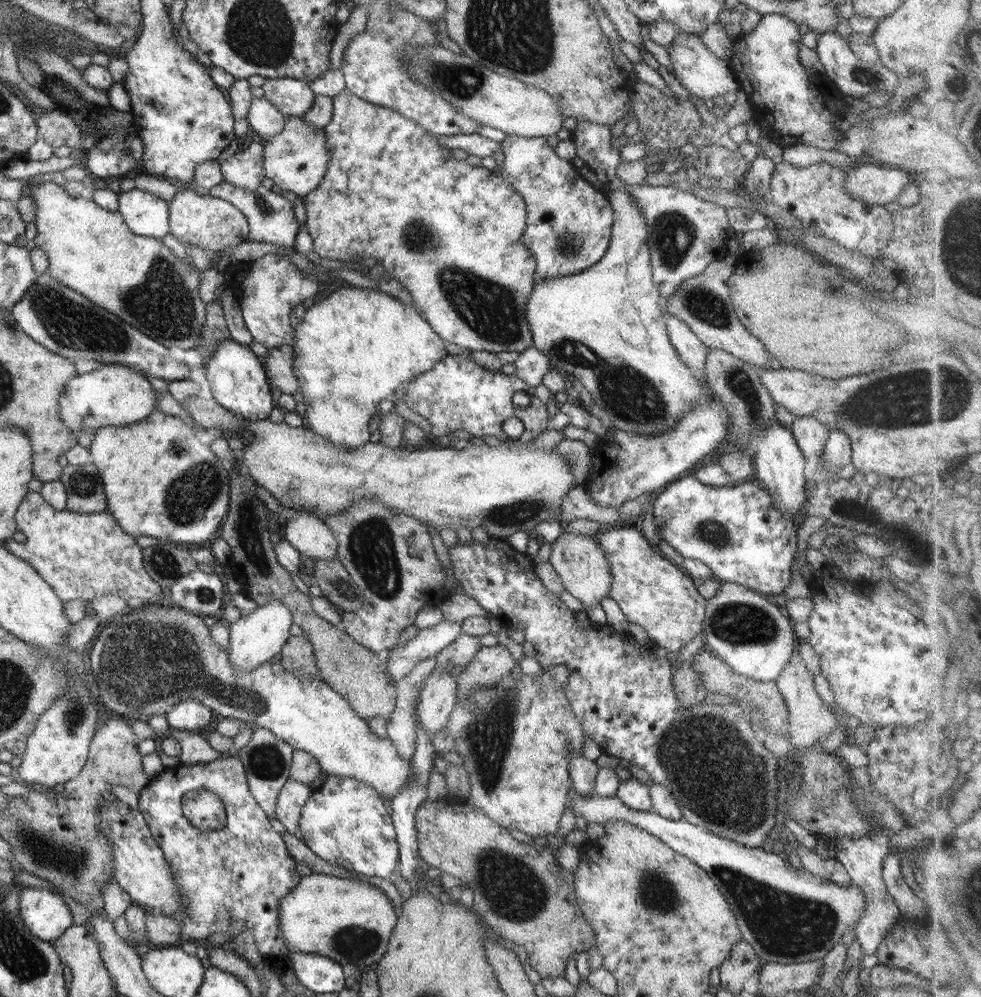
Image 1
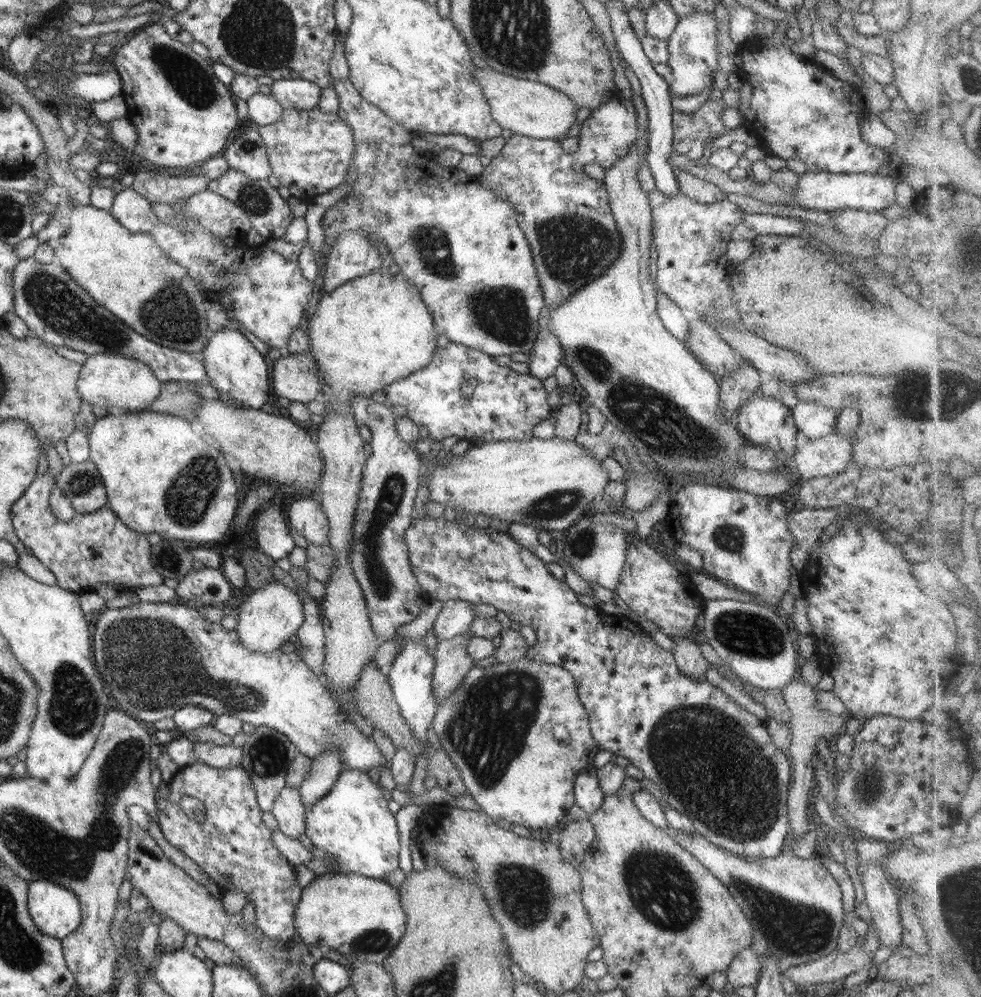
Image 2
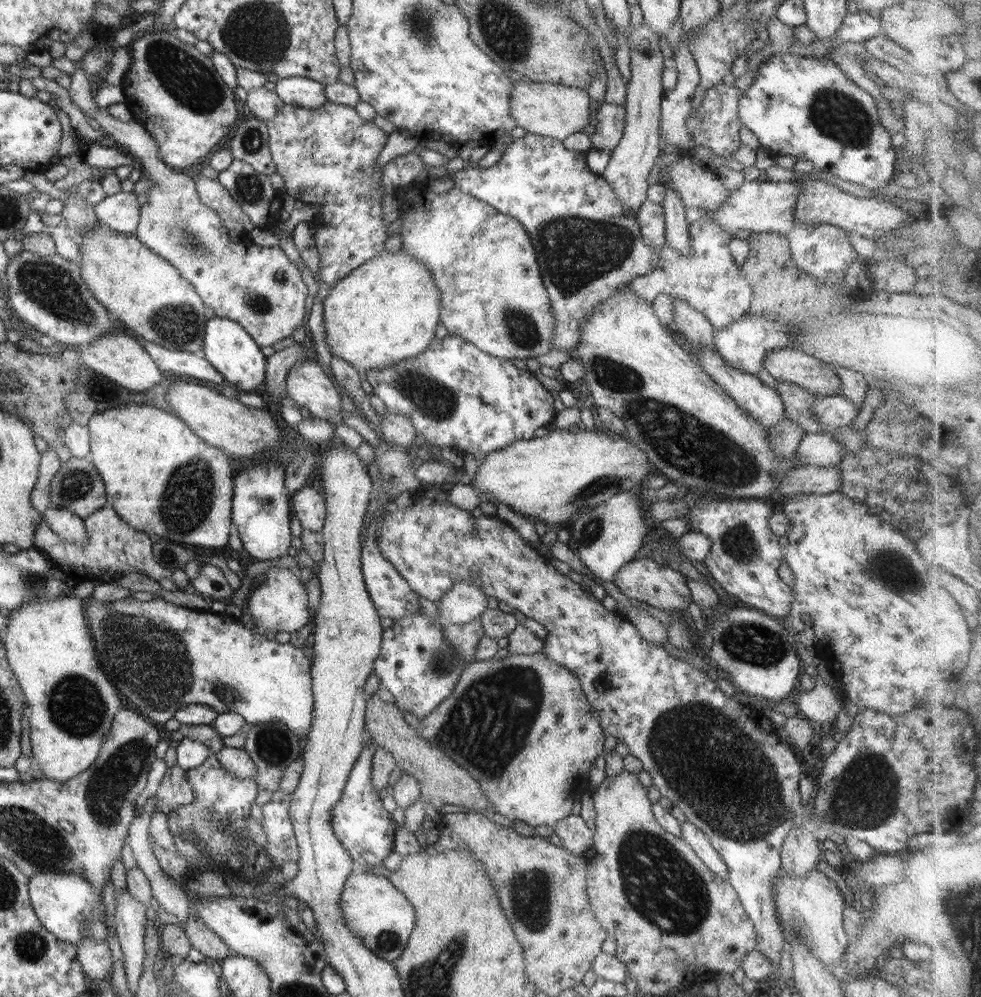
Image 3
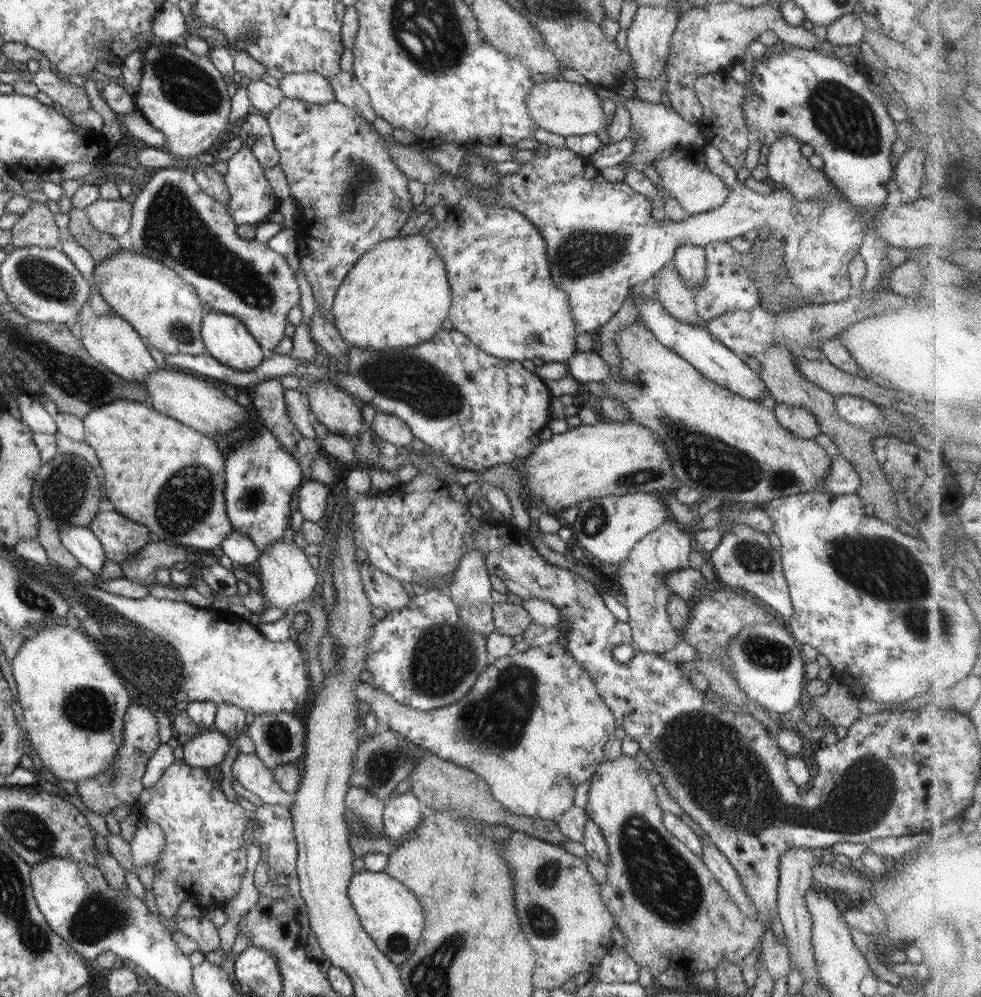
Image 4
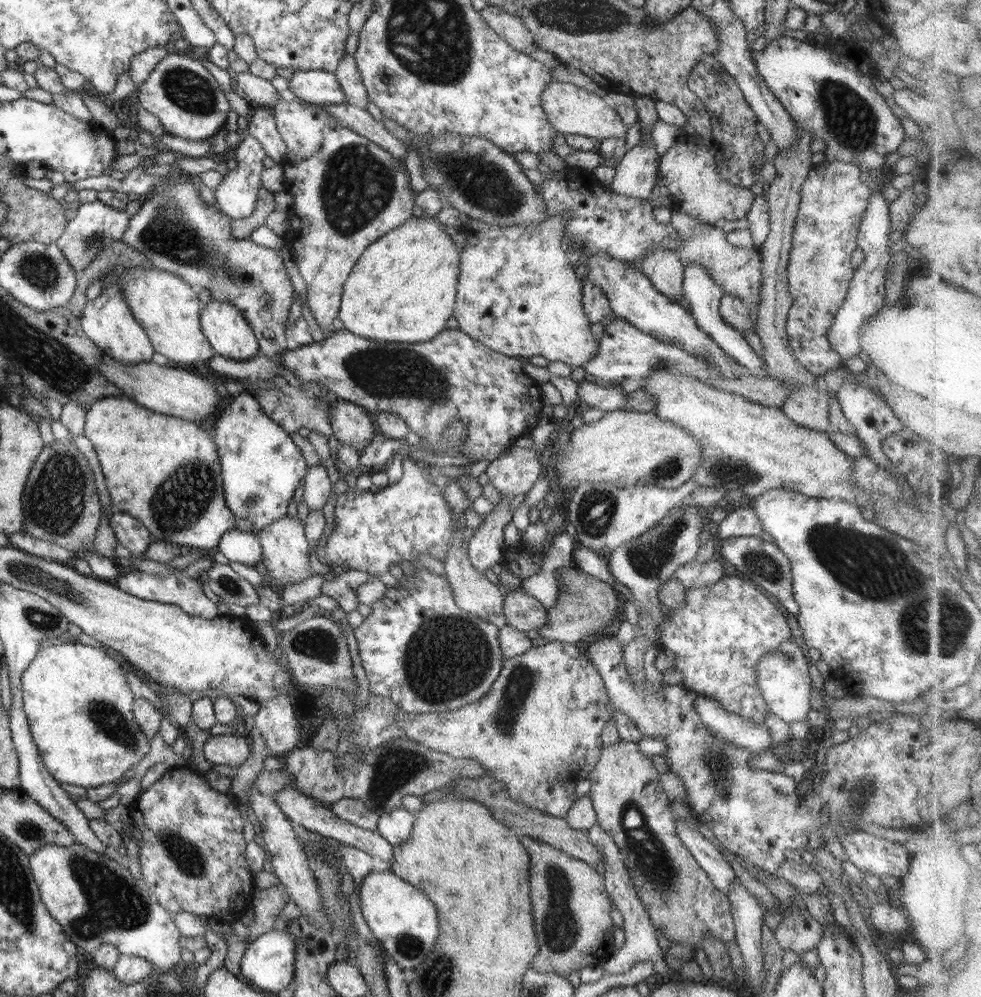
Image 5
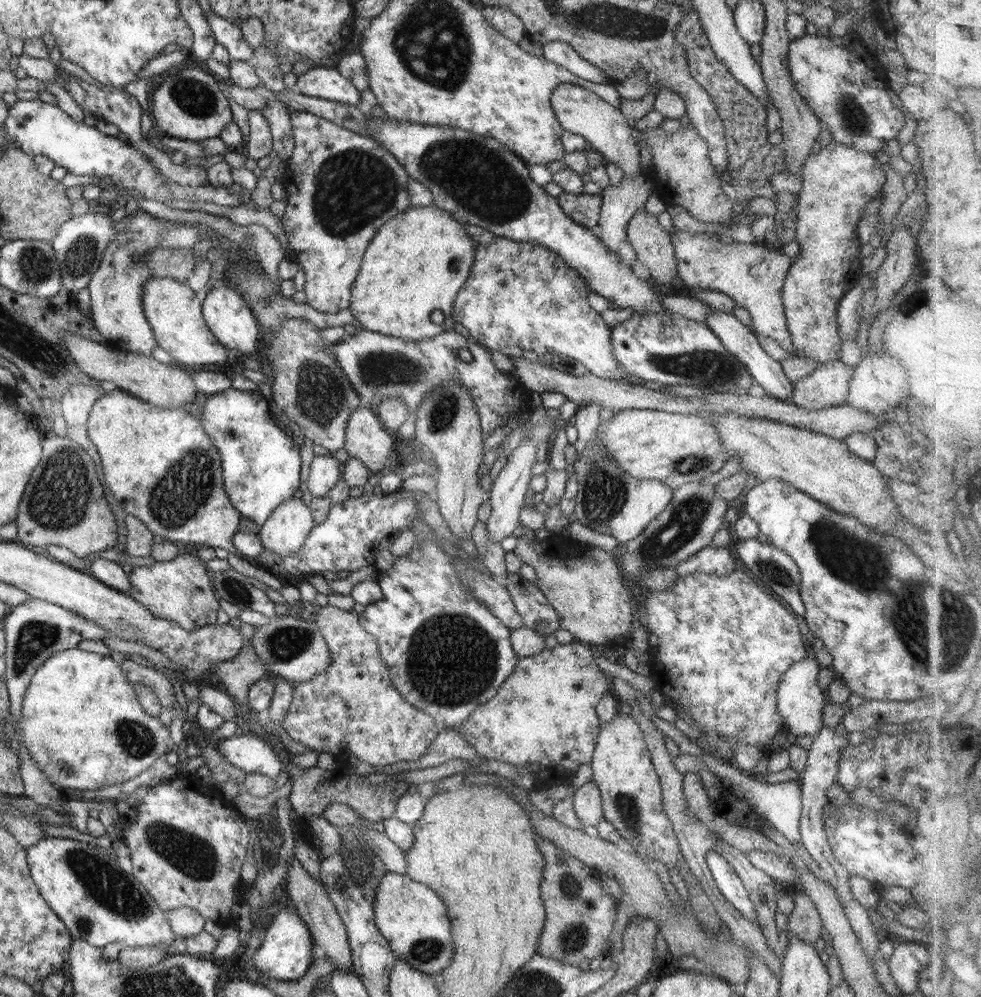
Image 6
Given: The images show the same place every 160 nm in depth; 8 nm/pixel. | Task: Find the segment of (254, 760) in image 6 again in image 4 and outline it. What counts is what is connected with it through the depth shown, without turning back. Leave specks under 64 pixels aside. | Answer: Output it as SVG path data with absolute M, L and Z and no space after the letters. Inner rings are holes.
M205 729L183 744L183 761L203 769L220 766L230 743L230 736L215 729Z

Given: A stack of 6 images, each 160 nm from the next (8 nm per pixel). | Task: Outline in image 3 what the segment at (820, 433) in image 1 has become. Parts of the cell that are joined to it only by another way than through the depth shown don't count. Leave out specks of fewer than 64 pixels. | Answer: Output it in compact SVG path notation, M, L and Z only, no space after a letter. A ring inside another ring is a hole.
M841 394L820 397L813 402L813 414L821 422L823 430L835 430L851 425L860 409Z

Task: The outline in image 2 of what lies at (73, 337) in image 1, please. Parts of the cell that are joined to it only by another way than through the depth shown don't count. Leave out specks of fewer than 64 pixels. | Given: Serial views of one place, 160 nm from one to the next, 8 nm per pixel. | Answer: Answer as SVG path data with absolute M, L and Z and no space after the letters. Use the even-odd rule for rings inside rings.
M34 257L21 259L13 270L13 306L14 312L27 324L31 336L41 338L48 345L66 346L72 350L83 352L87 356L95 354L122 354L126 358L134 358L143 362L162 382L184 382L202 384L207 382L207 374L202 360L181 350L172 350L160 343L152 342L133 328L128 328L125 322L120 322L114 314L102 307L95 299L84 290L63 266L56 261L50 264L38 262Z

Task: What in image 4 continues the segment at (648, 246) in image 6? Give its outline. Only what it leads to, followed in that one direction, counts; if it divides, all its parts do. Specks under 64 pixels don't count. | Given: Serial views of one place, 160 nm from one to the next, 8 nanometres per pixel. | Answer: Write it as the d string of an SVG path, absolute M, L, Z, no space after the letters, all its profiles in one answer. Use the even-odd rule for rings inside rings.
M670 262L654 276L657 278L656 294L660 305L676 320L694 326L705 326L705 321L697 312L694 293Z

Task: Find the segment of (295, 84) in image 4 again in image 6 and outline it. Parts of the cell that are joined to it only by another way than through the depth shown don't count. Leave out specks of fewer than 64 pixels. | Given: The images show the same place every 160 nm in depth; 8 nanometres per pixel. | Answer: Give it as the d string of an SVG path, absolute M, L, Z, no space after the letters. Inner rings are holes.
M314 67L297 78L294 87L297 93L350 106L358 107L361 103L360 91L336 68Z

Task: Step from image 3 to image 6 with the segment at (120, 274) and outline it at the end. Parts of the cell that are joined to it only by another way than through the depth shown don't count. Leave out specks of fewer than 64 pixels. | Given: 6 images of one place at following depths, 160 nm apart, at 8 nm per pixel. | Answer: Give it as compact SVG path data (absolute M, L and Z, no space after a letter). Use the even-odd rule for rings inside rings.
M150 277L143 284L142 307L144 308L144 316L152 327L157 346L170 354L173 364L186 364L186 366L198 366L198 364L204 364L204 366L209 364L222 365L226 364L228 354L232 354L221 345L221 342L217 341L217 338L204 322L201 305L201 296L196 294L188 285L184 285L173 278Z

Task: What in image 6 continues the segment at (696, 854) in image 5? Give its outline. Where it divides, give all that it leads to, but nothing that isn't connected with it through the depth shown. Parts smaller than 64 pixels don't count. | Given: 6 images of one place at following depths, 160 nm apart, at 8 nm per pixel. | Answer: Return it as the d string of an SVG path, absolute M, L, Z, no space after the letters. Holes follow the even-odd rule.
M716 851L709 852L706 858L711 875L721 895L749 921L759 926L755 906L749 897L748 889L740 880L739 874L732 868L732 865Z

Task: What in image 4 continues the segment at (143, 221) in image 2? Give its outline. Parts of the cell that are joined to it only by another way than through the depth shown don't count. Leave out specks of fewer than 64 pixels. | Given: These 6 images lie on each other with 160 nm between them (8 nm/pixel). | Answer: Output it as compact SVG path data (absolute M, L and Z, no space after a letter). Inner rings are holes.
M100 198L84 208L92 226L115 237L129 232L132 205L127 199L104 200Z

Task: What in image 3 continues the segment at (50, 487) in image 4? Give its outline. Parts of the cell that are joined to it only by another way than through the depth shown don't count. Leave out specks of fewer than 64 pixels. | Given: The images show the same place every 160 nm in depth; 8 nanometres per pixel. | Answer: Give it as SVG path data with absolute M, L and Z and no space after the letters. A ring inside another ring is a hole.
M73 455L72 458L64 460L51 482L51 504L58 508L66 508L83 520L91 517L92 514L104 509L106 504L105 484L102 484L100 476L102 475L96 472L96 466L89 457Z

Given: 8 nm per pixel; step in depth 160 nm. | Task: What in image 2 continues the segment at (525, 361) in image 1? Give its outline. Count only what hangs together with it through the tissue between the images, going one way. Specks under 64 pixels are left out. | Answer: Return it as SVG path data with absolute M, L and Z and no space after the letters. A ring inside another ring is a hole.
M542 321L543 325L539 335L535 340L532 350L529 352L530 375L545 380L555 373L556 367L562 362L562 346L556 338L556 335L547 329L547 323Z

